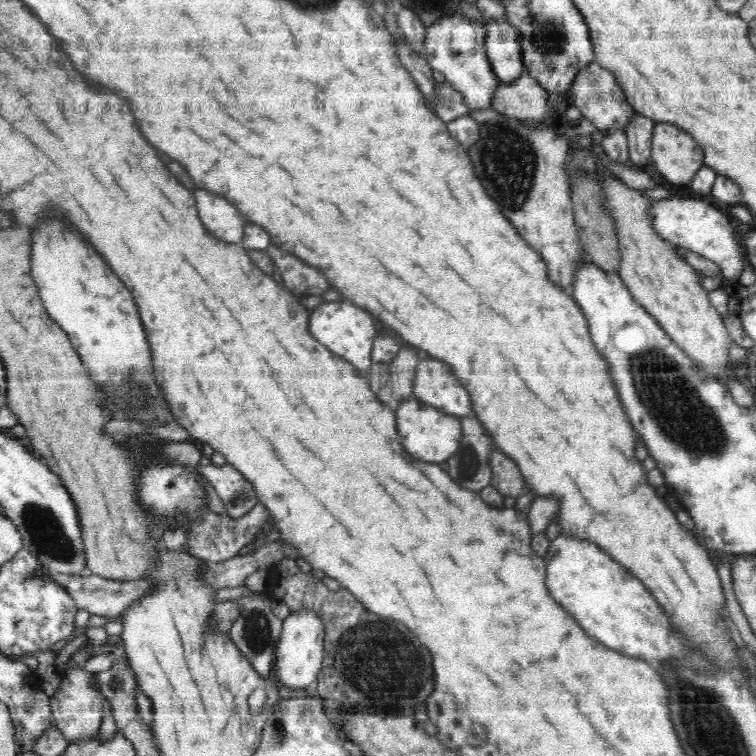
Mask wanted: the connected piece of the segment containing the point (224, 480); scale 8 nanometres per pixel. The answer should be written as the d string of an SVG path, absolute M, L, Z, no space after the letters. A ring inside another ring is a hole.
M229 464L200 466L200 475L212 484L222 499L228 516L240 518L248 514L257 503L252 484Z

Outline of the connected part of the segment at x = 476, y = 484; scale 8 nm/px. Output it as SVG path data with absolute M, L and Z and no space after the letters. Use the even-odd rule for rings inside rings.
M475 415L460 418L463 431L459 450L448 460L449 476L468 490L482 490L491 485L492 467L489 463L489 454L499 450L492 444L492 437L484 436Z

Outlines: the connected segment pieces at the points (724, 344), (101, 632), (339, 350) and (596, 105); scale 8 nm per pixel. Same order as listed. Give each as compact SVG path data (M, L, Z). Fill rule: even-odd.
M604 178L600 182L600 195L603 195L605 212L614 218L621 252L617 275L626 283L636 302L656 318L670 339L676 341L690 359L696 360L704 371L720 375L730 366L728 349L733 340L724 327L722 316L708 299L709 291L700 286L698 271L680 256L672 241L660 237L652 228L655 200L616 178Z
M88 627L84 635L88 638L87 644L80 647L66 662L68 668L64 670L64 673L60 673L62 677L60 689L49 698L53 725L69 743L91 740L98 734L102 722L102 706L105 702L100 688L91 686L91 683L96 683L98 687L94 673L84 670L81 666L92 656L98 655L93 652L106 644L109 635L104 627Z
M324 300L309 313L309 332L311 335L334 355L354 365L359 374L366 376L370 370L373 340L376 336L375 318L363 308L352 304L351 301L343 300L327 302Z
M593 61L588 68L578 72L578 76L573 80L571 92L574 104L580 109L583 118L577 127L562 127L570 140L582 141L590 134L604 133L608 129L622 129L625 132L626 125L634 114L634 108L626 102L626 95L610 70Z

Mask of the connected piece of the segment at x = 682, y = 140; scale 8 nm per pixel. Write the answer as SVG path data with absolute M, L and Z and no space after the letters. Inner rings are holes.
M655 123L652 132L651 160L669 182L689 183L705 166L704 153L691 134L670 123Z

